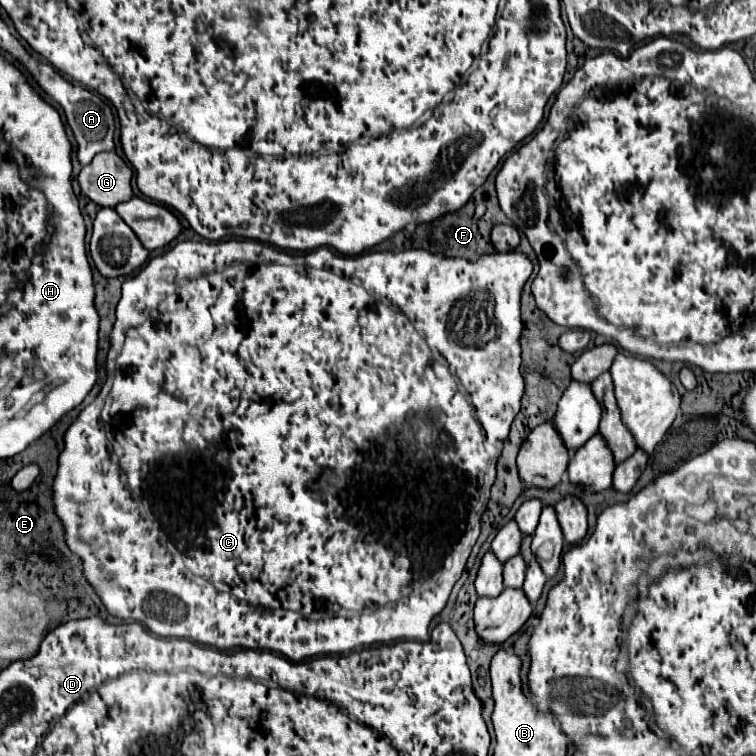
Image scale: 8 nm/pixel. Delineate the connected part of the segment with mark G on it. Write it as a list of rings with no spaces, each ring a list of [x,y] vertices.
[[[100,152],[96,158],[82,166],[78,184],[82,194],[102,208],[114,208],[132,198],[132,170],[116,152]]]

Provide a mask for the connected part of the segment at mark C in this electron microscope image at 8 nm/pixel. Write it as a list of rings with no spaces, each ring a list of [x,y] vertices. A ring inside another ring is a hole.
[[[188,240],[188,242],[178,242],[166,254],[152,258],[136,276],[128,278],[122,284],[122,298],[116,308],[116,322],[110,332],[110,352],[106,358],[108,373],[113,374],[116,370],[114,384],[106,398],[106,404],[104,404],[104,394],[100,394],[92,404],[88,404],[80,412],[74,424],[66,430],[64,450],[60,452],[60,458],[58,458],[58,474],[52,484],[52,506],[54,506],[54,514],[60,518],[64,526],[66,546],[70,548],[72,554],[76,554],[82,560],[84,578],[94,588],[96,596],[100,598],[108,614],[114,618],[122,618],[122,620],[142,622],[152,634],[162,636],[162,638],[190,638],[192,642],[214,646],[218,650],[232,650],[232,648],[270,650],[270,652],[278,652],[286,656],[292,662],[300,662],[300,660],[314,656],[346,654],[346,652],[352,652],[364,646],[372,646],[372,644],[394,644],[400,640],[428,640],[430,638],[428,626],[432,618],[444,610],[448,596],[452,592],[452,586],[462,576],[462,570],[472,552],[472,546],[476,544],[480,536],[480,518],[488,504],[490,486],[494,482],[494,476],[490,472],[490,454],[484,448],[484,442],[490,442],[492,446],[500,448],[502,442],[508,438],[514,416],[520,412],[520,400],[524,394],[524,376],[520,372],[520,364],[522,364],[522,358],[520,358],[520,352],[522,352],[520,350],[520,332],[522,332],[520,296],[522,296],[522,288],[526,280],[530,278],[532,270],[534,270],[532,262],[520,252],[484,254],[478,260],[466,260],[466,258],[452,258],[446,254],[432,254],[422,248],[402,250],[396,254],[394,252],[370,252],[362,256],[342,256],[338,252],[332,252],[330,248],[318,248],[318,250],[296,256],[296,254],[286,254],[282,250],[276,250],[274,246],[252,242],[252,240],[224,240],[224,242],[210,242],[210,244]],[[108,442],[112,446],[112,454],[116,454],[116,462],[110,458]],[[120,472],[126,474],[128,486],[120,482]],[[146,602],[154,604],[154,610],[146,612],[144,608]]]

